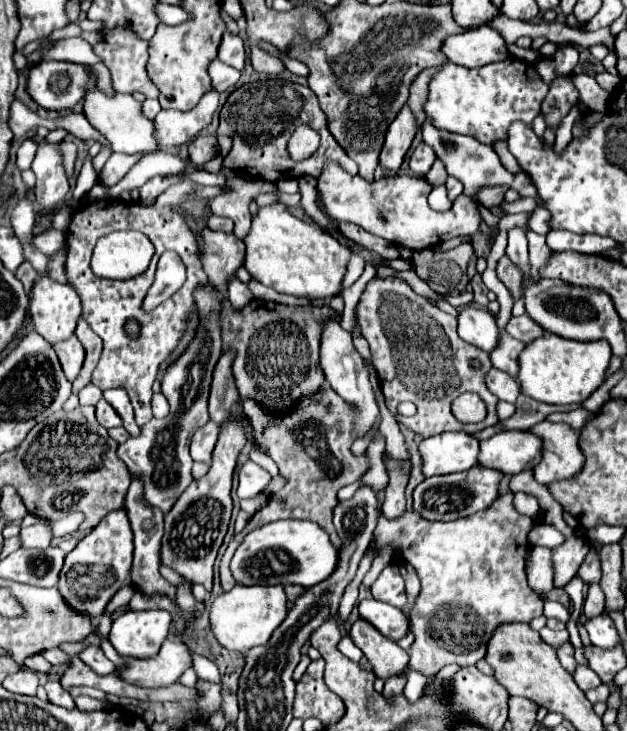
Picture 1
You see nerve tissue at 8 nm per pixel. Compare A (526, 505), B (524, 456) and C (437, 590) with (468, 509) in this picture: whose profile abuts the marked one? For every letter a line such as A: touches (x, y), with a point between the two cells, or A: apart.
A: apart
B: touches (492, 469)
C: touches (457, 518)

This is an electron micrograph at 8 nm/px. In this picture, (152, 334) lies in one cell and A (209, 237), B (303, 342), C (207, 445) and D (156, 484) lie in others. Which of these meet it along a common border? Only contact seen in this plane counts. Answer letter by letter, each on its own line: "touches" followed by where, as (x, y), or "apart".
A: touches (200, 259)
B: apart
C: apart
D: touches (194, 297)

